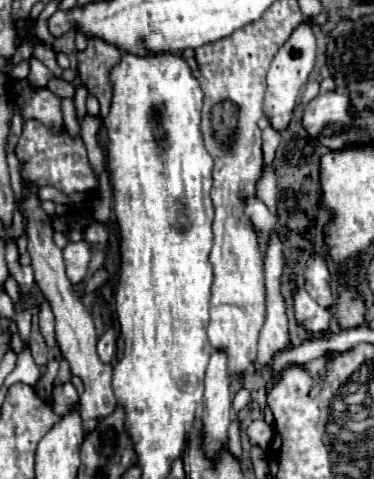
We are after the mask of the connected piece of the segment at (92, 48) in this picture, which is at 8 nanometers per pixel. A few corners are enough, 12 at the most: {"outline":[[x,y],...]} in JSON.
{"outline":[[89,37],[77,51],[81,81],[99,99],[101,117],[111,107],[109,69],[121,49]]}

